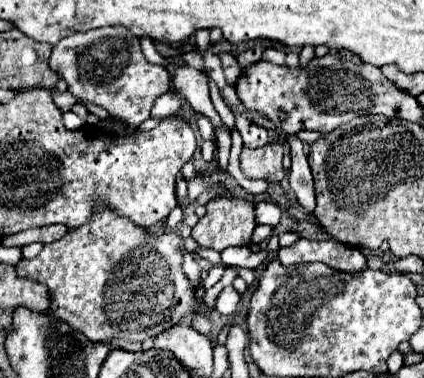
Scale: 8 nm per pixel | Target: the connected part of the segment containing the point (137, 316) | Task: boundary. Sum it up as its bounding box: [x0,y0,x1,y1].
[16,205,198,343]

